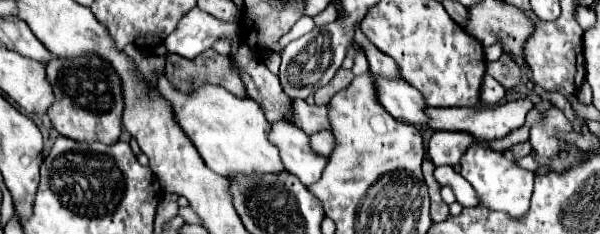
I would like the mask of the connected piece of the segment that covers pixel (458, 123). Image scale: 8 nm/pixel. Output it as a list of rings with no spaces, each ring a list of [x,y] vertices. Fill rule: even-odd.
[[[519,98],[513,102],[497,104],[497,106],[475,106],[475,108],[427,108],[429,128],[433,130],[457,130],[469,132],[475,140],[495,140],[505,138],[509,132],[521,128],[525,124],[525,114],[533,108],[533,102],[527,98]]]

